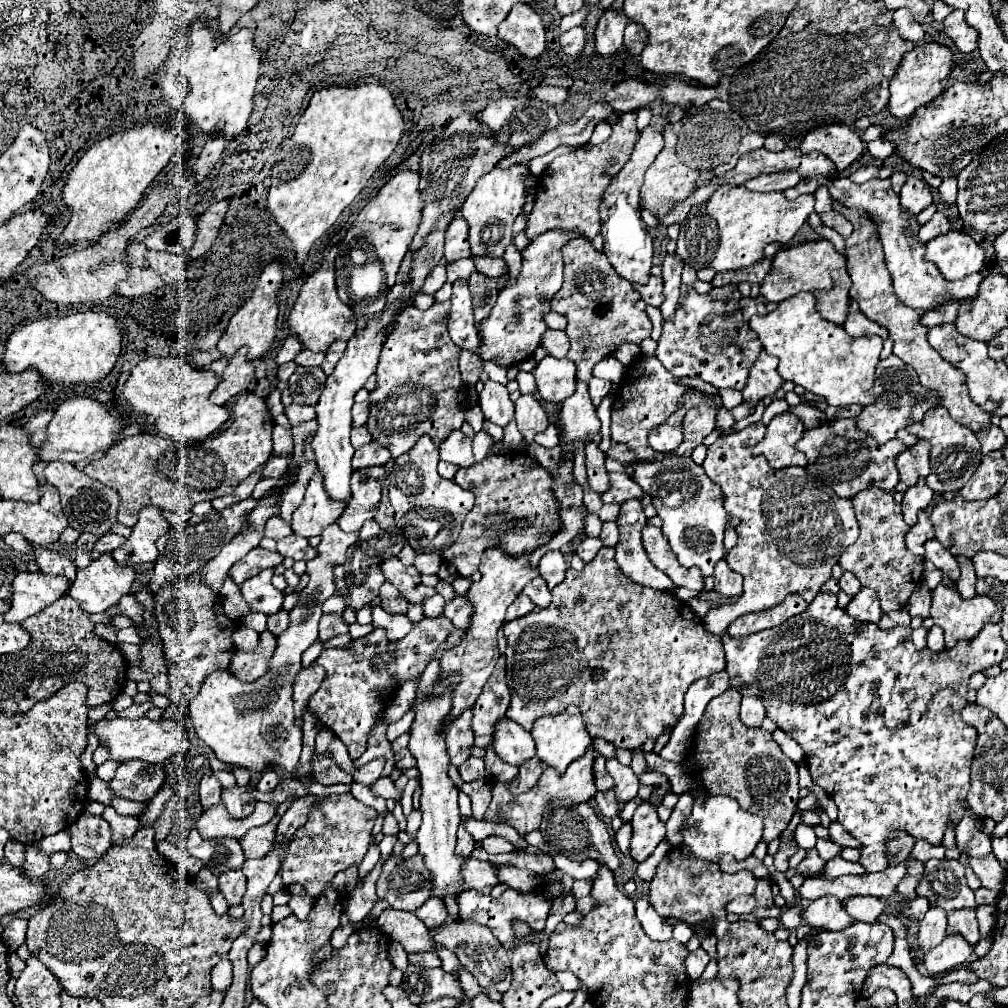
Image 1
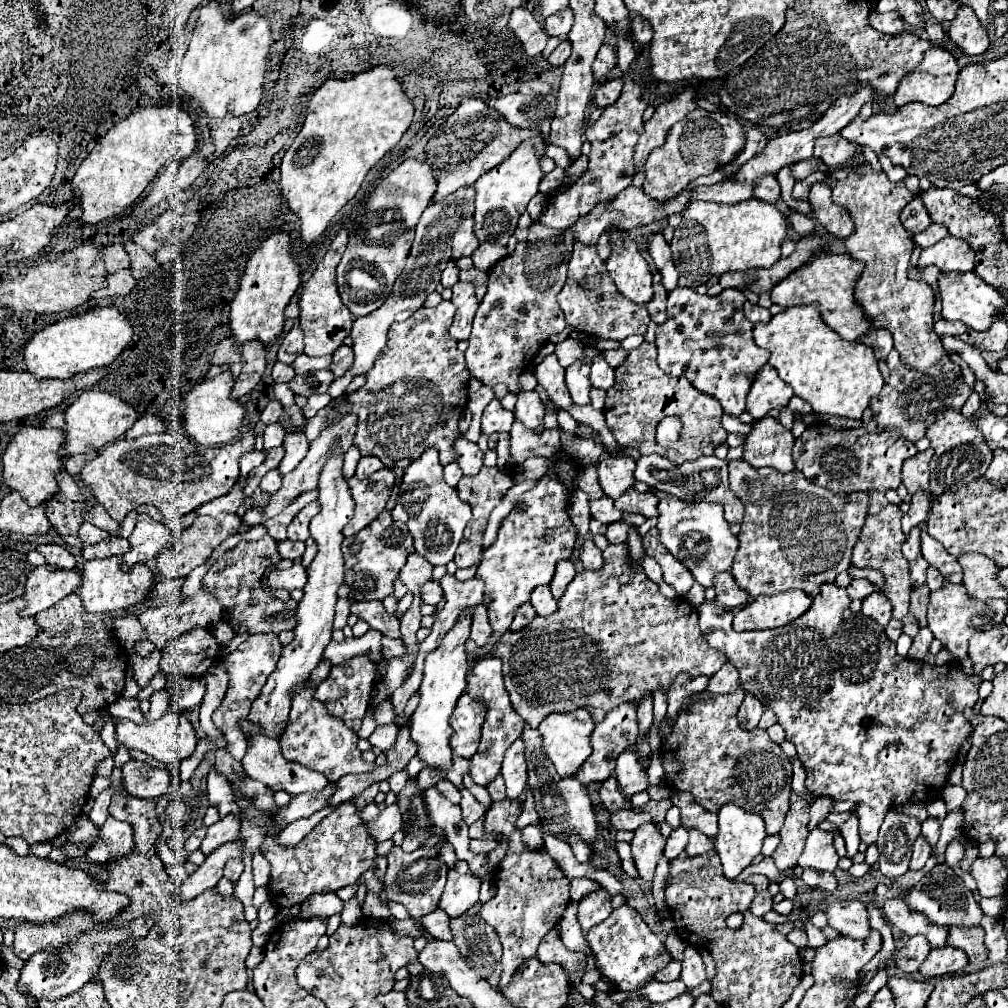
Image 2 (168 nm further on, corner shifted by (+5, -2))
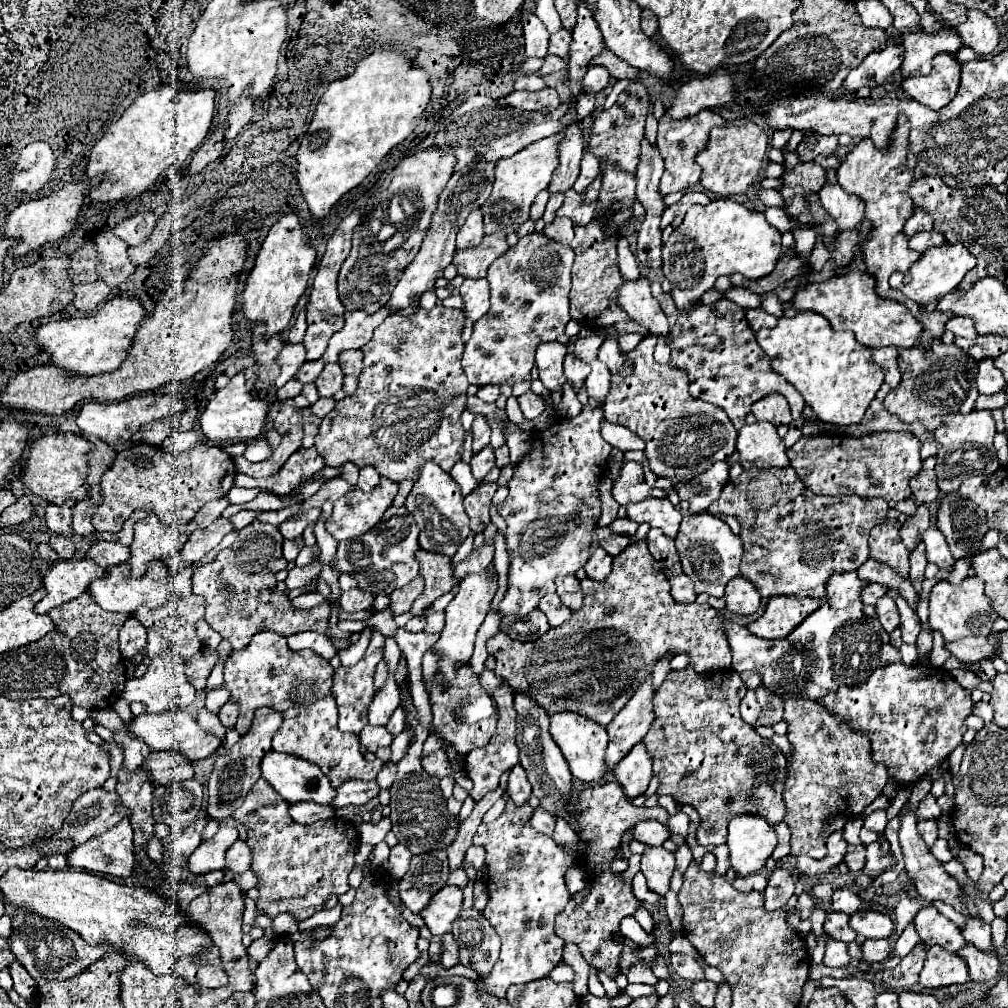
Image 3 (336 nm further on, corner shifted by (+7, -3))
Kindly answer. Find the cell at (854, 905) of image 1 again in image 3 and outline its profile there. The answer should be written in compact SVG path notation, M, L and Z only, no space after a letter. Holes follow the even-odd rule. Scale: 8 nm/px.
M923 907L917 911L917 915L911 921L917 929L917 935L921 941L931 947L931 945L941 945L945 951L957 953L959 947L965 945L959 927L943 917L935 907Z

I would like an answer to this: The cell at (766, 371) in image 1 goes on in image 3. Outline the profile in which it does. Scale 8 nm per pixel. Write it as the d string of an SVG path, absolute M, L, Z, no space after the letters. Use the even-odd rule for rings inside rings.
M765 395L763 399L753 403L751 413L755 415L757 421L769 421L775 427L791 423L789 405L787 399L783 399L783 395Z

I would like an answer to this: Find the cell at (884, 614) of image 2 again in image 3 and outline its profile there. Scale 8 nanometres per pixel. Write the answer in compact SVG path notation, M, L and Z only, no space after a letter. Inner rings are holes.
M885 595L883 599L879 599L879 603L875 603L875 611L877 611L877 619L881 621L881 625L887 633L891 633L895 627L899 627L899 611L891 597Z

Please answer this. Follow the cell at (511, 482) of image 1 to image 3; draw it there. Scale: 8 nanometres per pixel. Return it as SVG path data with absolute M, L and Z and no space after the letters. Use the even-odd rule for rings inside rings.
M481 481L479 487L475 487L475 491L471 491L465 499L463 499L463 505L465 505L465 511L471 519L469 527L471 527L471 533L481 533L487 525L489 525L489 507L491 507L491 497L495 495L497 491L497 483L487 483L487 481Z

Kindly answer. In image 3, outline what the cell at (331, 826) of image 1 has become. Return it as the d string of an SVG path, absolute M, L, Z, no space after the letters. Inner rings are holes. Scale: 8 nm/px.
M259 779L233 819L247 829L247 845L253 857L251 869L259 875L257 889L261 895L257 907L269 917L287 911L293 913L297 921L303 921L321 911L329 895L341 895L349 889L347 877L355 865L353 857L359 833L357 827L343 817L321 819L311 825L295 823L287 813L289 803L277 797L273 787L265 779ZM263 815L267 815L265 821Z

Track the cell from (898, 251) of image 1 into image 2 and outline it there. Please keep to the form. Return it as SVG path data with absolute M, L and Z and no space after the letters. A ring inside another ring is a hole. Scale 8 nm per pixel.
M975 272L967 274L941 274L939 276L939 290L941 290L941 302L943 302L943 318L949 321L965 322L973 330L989 330L993 320L1005 318L1005 304L1007 300L1001 296L999 290L989 286L985 280L981 280Z

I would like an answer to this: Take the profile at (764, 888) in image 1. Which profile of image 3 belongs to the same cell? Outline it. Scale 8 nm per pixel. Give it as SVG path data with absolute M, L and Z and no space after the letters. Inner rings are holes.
M753 873L753 875L749 875L749 877L737 877L735 881L733 881L733 887L737 889L737 891L763 891L765 889L765 885L767 885L767 879L761 875L761 873Z

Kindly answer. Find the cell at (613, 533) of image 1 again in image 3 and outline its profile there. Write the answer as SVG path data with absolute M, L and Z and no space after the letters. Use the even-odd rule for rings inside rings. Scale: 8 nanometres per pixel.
M615 519L611 525L609 525L609 529L613 531L613 533L617 533L617 535L625 535L625 537L629 537L629 535L633 535L635 531L637 531L637 523L635 521L631 521L631 519Z

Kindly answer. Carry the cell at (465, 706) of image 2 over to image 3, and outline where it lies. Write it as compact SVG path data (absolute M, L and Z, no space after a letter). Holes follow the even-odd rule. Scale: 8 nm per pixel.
M469 665L457 669L457 679L449 689L443 691L439 687L439 677L435 677L435 681L427 687L427 693L431 697L435 731L439 731L439 735L445 737L461 755L467 755L469 751L483 747L495 733L497 727L495 701L491 699L491 695L487 695L487 691L483 691L477 675Z

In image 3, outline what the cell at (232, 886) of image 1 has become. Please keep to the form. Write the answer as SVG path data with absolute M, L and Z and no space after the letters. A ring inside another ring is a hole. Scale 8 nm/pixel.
M237 841L237 843L233 843L229 847L229 851L227 851L227 867L237 875L251 869L251 851L243 841Z

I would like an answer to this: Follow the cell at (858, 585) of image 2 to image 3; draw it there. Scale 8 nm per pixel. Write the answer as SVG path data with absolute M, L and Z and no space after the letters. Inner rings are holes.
M869 583L867 587L863 587L863 595L861 595L863 605L875 605L875 601L877 601L879 597L883 597L883 595L887 593L887 589L889 589L889 587L885 587L885 585Z

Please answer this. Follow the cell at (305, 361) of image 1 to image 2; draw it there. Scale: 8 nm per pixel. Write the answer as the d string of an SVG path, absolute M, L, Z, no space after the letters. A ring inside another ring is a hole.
M301 354L295 362L293 362L293 368L295 368L295 374L307 374L307 372L315 372L315 370L321 370L321 368L329 368L333 362L333 356L321 356L321 358L311 358L307 354Z

